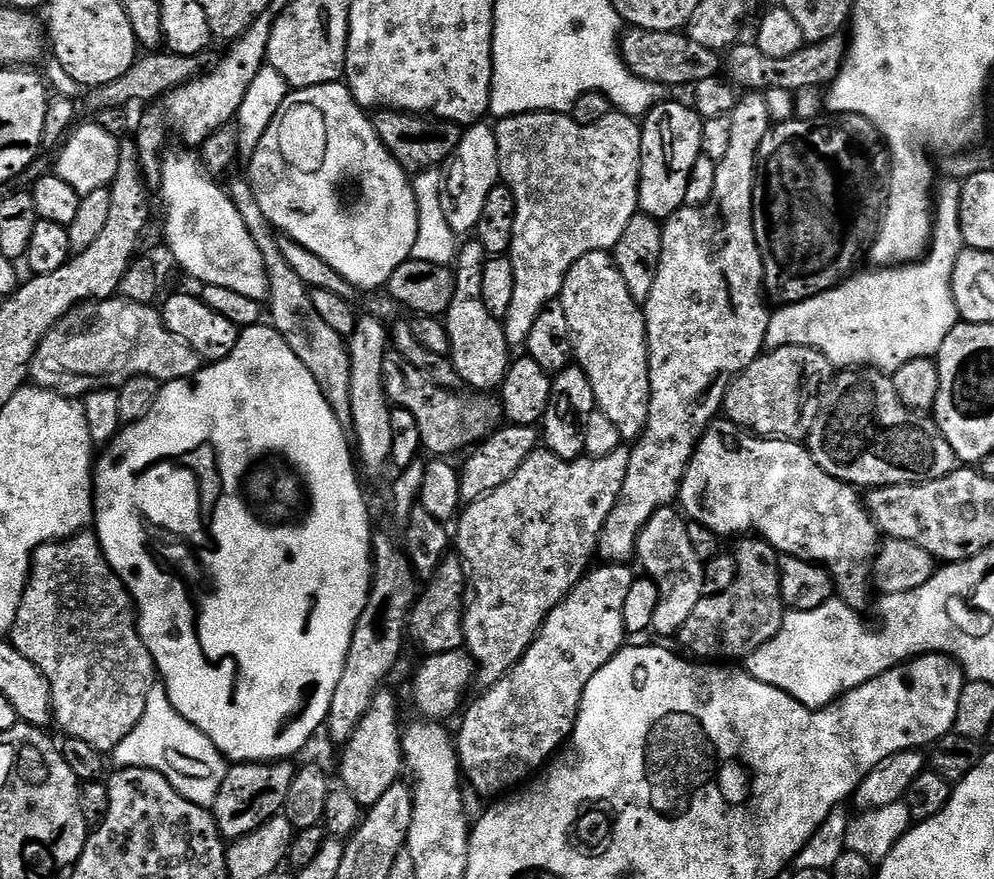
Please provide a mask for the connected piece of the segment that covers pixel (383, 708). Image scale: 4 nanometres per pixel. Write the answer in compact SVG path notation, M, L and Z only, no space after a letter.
M387 690L377 692L366 712L362 714L362 720L357 725L351 738L342 746L341 752L344 753L340 756L338 779L344 783L346 790L350 790L350 794L354 796L354 802L358 802L361 809L372 808L374 802L378 802L378 798L382 798L382 794L386 794L386 790L390 790L390 786L394 786L401 779L400 771L402 773L405 771L402 723L400 724L399 714L395 694L387 692Z

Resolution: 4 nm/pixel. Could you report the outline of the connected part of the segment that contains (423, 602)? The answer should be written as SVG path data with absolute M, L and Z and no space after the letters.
M445 558L434 570L432 576L427 577L425 586L419 593L418 599L412 605L410 613L410 632L416 635L416 640L420 643L421 653L431 654L434 652L455 652L464 643L464 609L466 607L466 577L464 567L460 565L459 559Z

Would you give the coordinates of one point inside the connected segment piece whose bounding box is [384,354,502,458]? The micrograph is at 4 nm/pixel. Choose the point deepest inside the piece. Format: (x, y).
(448, 422)

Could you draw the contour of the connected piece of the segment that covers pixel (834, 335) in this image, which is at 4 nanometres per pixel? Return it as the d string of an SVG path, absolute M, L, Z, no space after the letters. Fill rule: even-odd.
M948 178L943 182L934 196L932 243L921 259L899 266L876 266L871 269L873 272L853 275L814 298L777 307L768 318L765 349L806 346L818 350L832 363L833 369L877 368L889 374L896 372L898 366L906 366L906 362L914 362L914 358L935 357L942 342L946 342L946 334L950 334L958 322L952 275L958 258L966 250L960 225L961 181Z

